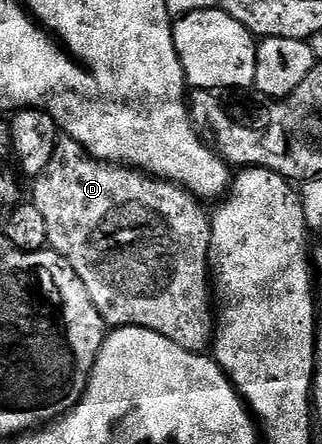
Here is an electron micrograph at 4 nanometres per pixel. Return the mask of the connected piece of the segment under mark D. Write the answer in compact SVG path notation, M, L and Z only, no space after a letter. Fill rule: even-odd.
M63 136L55 144L49 164L45 172L34 179L31 190L30 201L41 212L41 220L45 220L45 232L47 233L47 246L55 253L62 256L67 263L77 272L81 284L85 284L85 292L89 292L89 300L101 312L104 323L108 327L118 328L121 326L136 326L157 332L173 344L185 348L194 354L203 354L213 342L213 298L209 293L209 267L207 257L211 247L211 220L208 211L203 211L200 199L191 194L186 188L173 183L164 182L161 178L152 178L151 175L141 170L133 170L129 166L116 166L113 162L100 162L99 159L91 157L87 150L77 144L73 139Z

